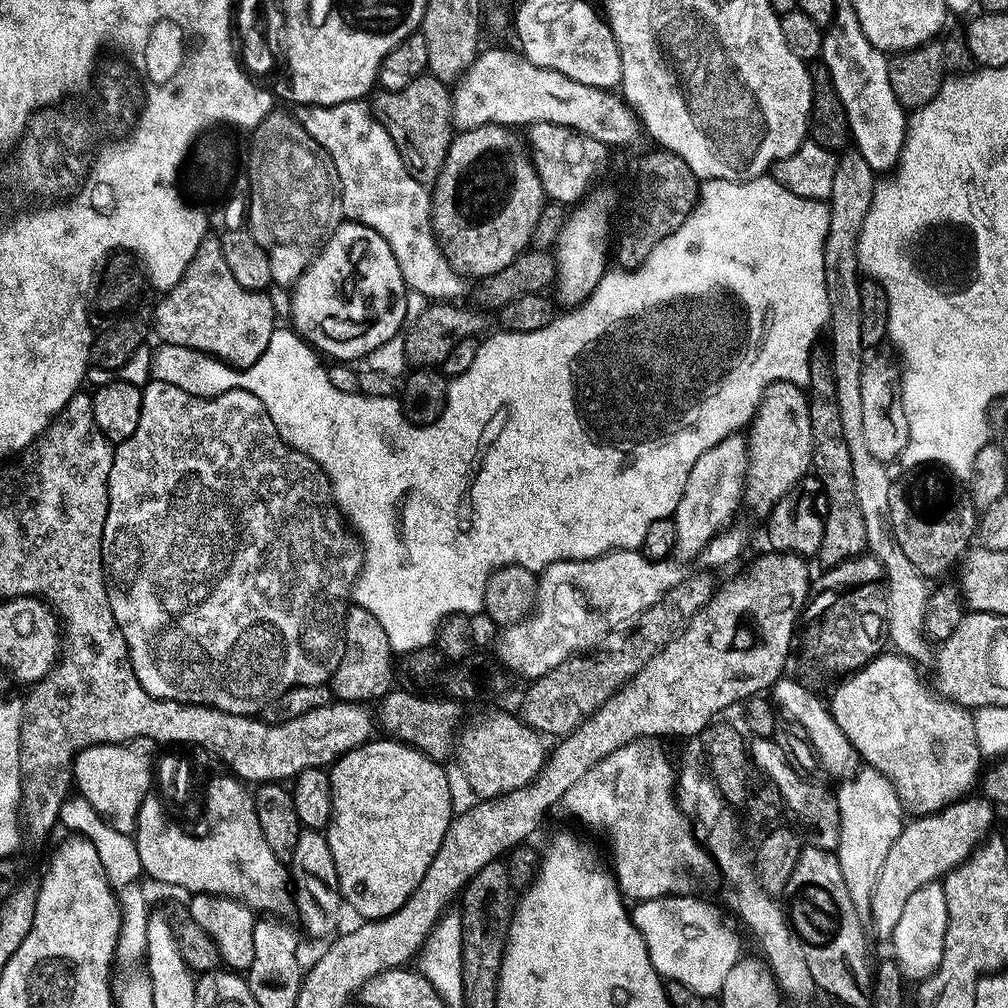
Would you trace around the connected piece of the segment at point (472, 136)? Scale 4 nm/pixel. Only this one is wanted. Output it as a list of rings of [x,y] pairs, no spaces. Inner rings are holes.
[[[488,124],[453,135],[442,170],[431,189],[432,229],[436,241],[456,271],[465,278],[493,276],[522,253],[529,251],[532,235],[540,224],[546,197],[532,157],[519,131],[503,124]]]

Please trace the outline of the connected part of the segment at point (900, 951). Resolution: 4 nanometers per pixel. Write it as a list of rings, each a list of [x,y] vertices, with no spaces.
[[[943,883],[918,886],[918,890],[910,894],[910,899],[898,918],[898,926],[894,926],[890,937],[893,952],[891,955],[909,981],[919,982],[934,974],[934,970],[938,970],[942,962],[942,946],[946,942],[947,925],[948,911]]]

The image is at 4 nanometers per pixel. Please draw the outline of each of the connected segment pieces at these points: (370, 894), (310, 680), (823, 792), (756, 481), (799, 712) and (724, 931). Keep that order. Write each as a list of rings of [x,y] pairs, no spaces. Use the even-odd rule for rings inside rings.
[[[373,738],[360,748],[350,750],[345,756],[340,757],[330,768],[330,783],[332,786],[332,816],[328,819],[326,835],[330,846],[330,855],[334,858],[334,870],[338,870],[338,886],[345,905],[348,904],[364,920],[381,920],[390,914],[397,912],[408,901],[410,894],[422,882],[426,870],[430,870],[430,862],[434,854],[438,854],[438,846],[442,846],[442,838],[454,819],[452,812],[452,784],[444,773],[445,765],[439,760],[431,760],[423,752],[411,746],[401,743],[395,738]]]
[[[149,379],[147,383],[142,388],[144,397],[138,430],[134,430],[130,438],[119,441],[112,454],[108,509],[102,534],[102,554],[110,581],[112,609],[117,614],[122,634],[130,642],[135,642],[131,658],[138,682],[142,682],[144,689],[159,700],[204,704],[208,708],[251,717],[260,713],[258,711],[271,700],[279,701],[292,687],[328,684],[342,662],[344,613],[350,607],[354,581],[364,565],[364,550],[359,536],[346,527],[326,474],[314,458],[284,441],[266,406],[254,394],[235,388],[220,396],[205,398],[186,394],[186,390],[178,390],[178,386],[170,386],[161,380]]]
[[[753,739],[750,744],[750,760],[763,775],[772,780],[774,786],[781,791],[787,811],[796,812],[797,816],[806,822],[814,831],[810,840],[813,847],[835,851],[839,844],[840,814],[835,791],[828,789],[818,782],[808,782],[807,775],[801,774],[794,767],[787,754],[776,744],[775,739]]]
[[[785,380],[768,385],[764,389],[764,395],[760,397],[760,405],[756,407],[750,431],[752,436],[750,435],[748,440],[748,476],[744,480],[743,503],[747,507],[749,504],[760,518],[764,518],[791,488],[795,488],[809,475],[812,467],[812,423],[808,409],[808,392],[801,385],[791,384]]]
[[[790,676],[780,677],[770,690],[773,703],[787,719],[799,723],[806,732],[818,755],[821,769],[826,770],[837,780],[845,780],[858,772],[862,761],[860,755],[850,742],[842,728],[834,721],[831,709],[820,700],[819,696],[808,690],[804,685],[790,679]]]
[[[692,894],[666,896],[639,901],[631,911],[632,923],[643,936],[650,954],[651,964],[663,979],[679,981],[698,995],[717,997],[730,970],[741,957],[740,940],[735,930],[722,917],[714,904]]]

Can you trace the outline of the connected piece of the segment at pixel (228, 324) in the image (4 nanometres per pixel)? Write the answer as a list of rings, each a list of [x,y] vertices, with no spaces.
[[[216,234],[205,235],[186,274],[182,274],[178,286],[163,293],[159,299],[160,305],[154,308],[154,332],[155,335],[157,332],[161,336],[159,339],[163,343],[193,348],[239,369],[248,368],[254,362],[258,362],[258,358],[262,358],[264,346],[268,343],[270,334],[278,327],[276,308],[272,305],[268,294],[251,292],[238,286],[234,274],[230,274],[230,266],[226,266],[226,258],[222,256],[220,237]]]

